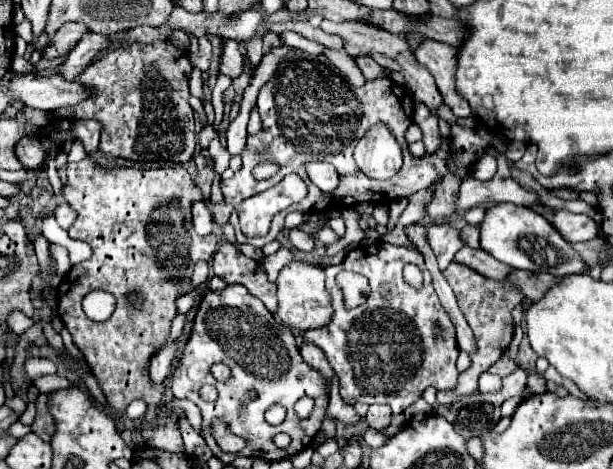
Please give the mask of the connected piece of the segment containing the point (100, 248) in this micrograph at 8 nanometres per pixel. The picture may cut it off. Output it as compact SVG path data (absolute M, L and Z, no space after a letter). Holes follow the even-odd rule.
M90 156L80 162L68 164L68 184L64 188L64 196L70 208L78 214L68 234L74 240L90 244L92 256L72 266L70 272L64 274L58 286L58 314L68 332L72 334L74 344L84 354L84 360L88 362L92 374L98 378L98 384L106 394L108 406L120 414L132 400L144 400L148 410L142 422L156 424L158 410L164 402L164 382L150 380L150 358L170 338L172 318L176 316L176 300L180 298L182 290L190 286L194 264L198 260L210 260L214 256L214 250L218 248L216 236L198 236L192 228L190 202L202 200L204 196L200 188L194 186L188 171L182 166L156 170L140 170L132 166L102 168L92 162ZM94 290L104 290L116 296L116 310L104 322L90 320L82 310L82 298Z

